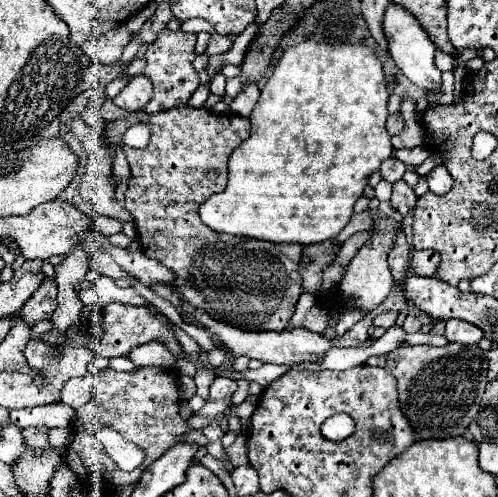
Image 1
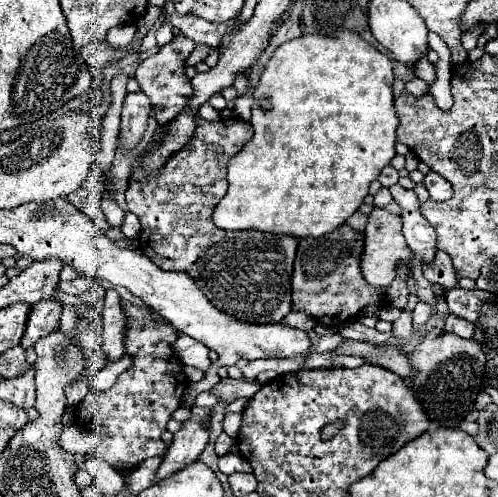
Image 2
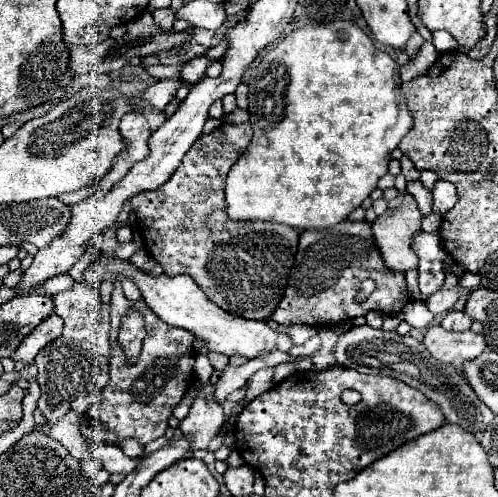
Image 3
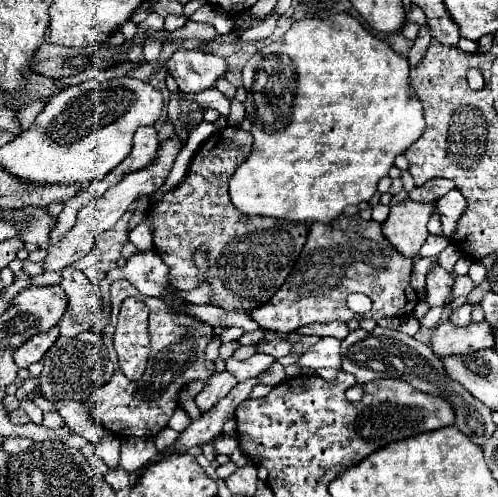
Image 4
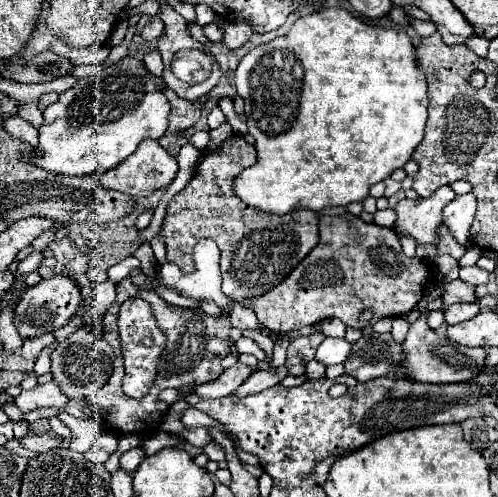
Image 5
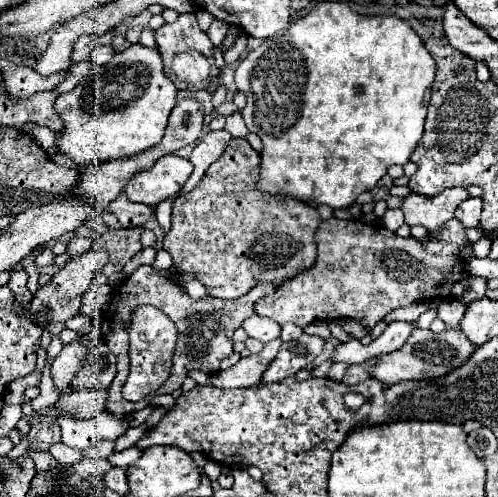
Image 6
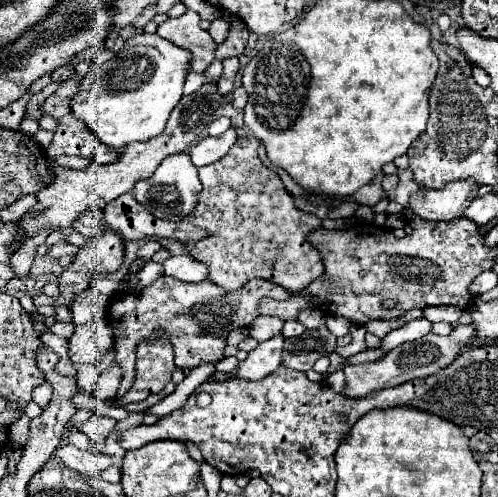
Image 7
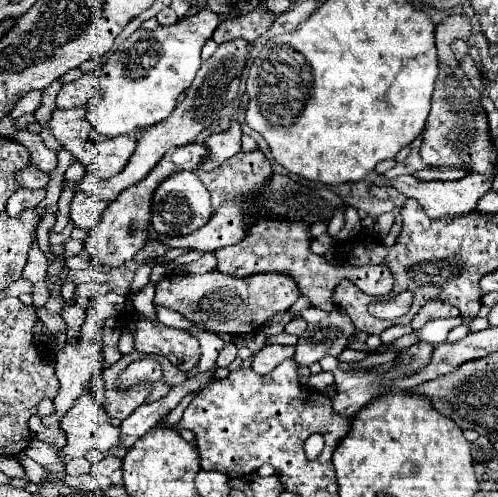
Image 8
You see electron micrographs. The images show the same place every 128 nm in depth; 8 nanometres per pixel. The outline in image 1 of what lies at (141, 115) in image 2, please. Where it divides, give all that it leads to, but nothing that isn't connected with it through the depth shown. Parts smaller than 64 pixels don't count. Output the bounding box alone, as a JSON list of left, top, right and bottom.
[112,76,152,112]

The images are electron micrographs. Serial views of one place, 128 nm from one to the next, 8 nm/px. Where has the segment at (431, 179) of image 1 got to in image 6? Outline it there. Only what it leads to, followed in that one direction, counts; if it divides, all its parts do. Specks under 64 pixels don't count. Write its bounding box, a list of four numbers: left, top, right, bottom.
[456,198,482,228]

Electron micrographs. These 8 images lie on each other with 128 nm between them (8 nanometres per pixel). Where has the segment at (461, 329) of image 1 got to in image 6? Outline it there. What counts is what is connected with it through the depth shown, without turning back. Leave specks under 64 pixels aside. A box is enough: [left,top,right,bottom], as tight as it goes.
[438,300,466,328]

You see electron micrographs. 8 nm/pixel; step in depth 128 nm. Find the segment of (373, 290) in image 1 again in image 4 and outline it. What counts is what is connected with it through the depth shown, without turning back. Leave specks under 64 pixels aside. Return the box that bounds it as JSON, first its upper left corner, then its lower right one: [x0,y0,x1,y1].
[382,202,436,258]

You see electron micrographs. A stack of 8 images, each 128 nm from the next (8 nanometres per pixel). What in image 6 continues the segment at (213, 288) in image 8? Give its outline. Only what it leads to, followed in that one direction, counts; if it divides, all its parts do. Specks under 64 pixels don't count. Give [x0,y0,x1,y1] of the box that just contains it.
[101,266,278,416]

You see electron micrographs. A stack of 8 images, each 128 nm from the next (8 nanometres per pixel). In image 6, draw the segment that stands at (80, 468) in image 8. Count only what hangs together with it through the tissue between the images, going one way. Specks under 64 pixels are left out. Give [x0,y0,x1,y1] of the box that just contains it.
[50,442,142,468]

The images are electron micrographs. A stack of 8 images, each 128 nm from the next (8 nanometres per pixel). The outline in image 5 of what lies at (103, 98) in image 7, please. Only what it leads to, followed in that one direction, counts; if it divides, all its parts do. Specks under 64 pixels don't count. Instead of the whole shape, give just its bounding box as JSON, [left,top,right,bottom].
[30,56,170,176]

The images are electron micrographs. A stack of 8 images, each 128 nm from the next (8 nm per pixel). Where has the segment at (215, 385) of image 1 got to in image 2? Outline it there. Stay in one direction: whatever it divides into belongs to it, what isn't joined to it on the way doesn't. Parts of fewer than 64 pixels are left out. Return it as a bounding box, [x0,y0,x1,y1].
[212,378,262,402]

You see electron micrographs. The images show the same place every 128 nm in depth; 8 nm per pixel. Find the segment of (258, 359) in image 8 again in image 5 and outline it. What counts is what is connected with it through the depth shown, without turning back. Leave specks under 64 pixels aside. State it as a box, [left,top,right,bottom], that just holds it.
[196,330,274,398]

